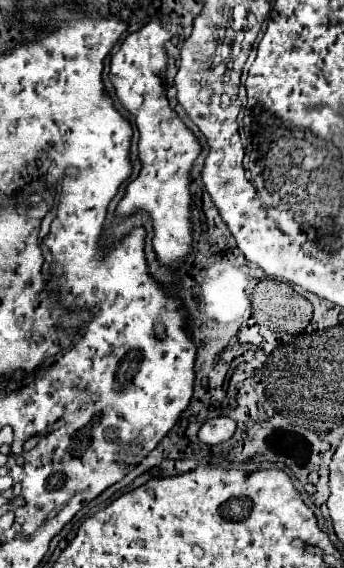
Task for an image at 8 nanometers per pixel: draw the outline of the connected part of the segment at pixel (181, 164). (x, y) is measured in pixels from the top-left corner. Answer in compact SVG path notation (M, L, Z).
M157 19L143 25L137 33L127 35L127 43L121 45L117 57L111 59L109 79L115 87L115 93L125 109L137 117L137 127L141 133L139 157L143 171L135 181L129 183L129 193L121 199L117 215L125 217L135 209L143 209L153 219L153 247L161 263L173 265L183 261L191 251L191 195L189 195L189 173L201 153L201 145L195 135L185 127L177 113L169 107L165 97L163 77L167 71L167 53L165 43L173 35L161 27Z

